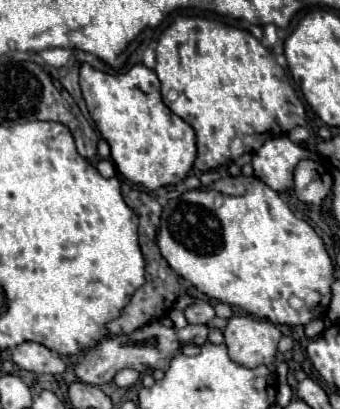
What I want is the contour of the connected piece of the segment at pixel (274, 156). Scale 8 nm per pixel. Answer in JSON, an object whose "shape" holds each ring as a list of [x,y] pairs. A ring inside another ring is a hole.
{"shape":[[[277,136],[267,140],[253,154],[253,170],[257,178],[261,178],[269,188],[279,192],[291,188],[297,162],[309,157],[316,157],[317,162],[321,161],[315,152],[293,144],[287,136]]]}

